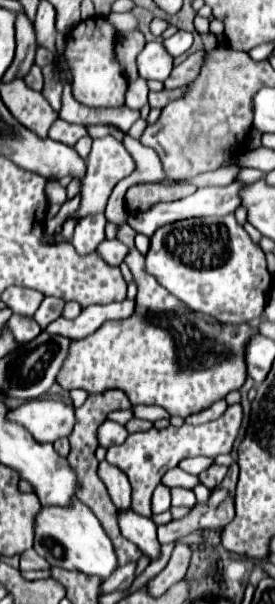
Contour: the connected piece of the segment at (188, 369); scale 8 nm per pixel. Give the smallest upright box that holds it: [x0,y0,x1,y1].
[58,248,258,416]

